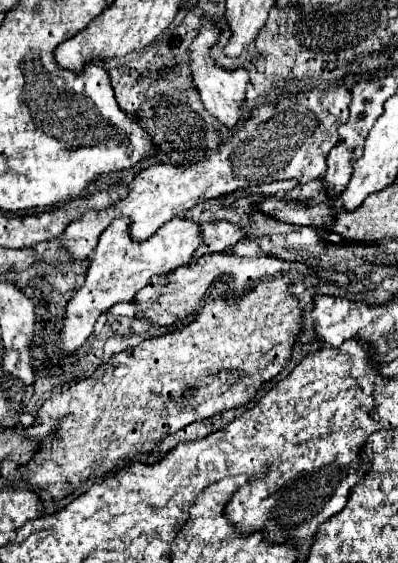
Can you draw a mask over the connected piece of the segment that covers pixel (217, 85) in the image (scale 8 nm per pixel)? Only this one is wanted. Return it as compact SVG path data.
M210 16L202 18L200 34L192 42L192 48L190 48L190 52L192 52L192 56L190 56L190 68L192 68L192 78L194 78L194 84L196 84L196 90L200 92L204 108L214 118L218 118L228 130L232 130L236 126L236 122L240 120L240 116L242 116L242 104L246 100L248 76L246 76L246 70L224 70L224 68L216 66L214 60L210 58L208 48L218 38L218 26L214 22L216 22L216 18L210 18Z

